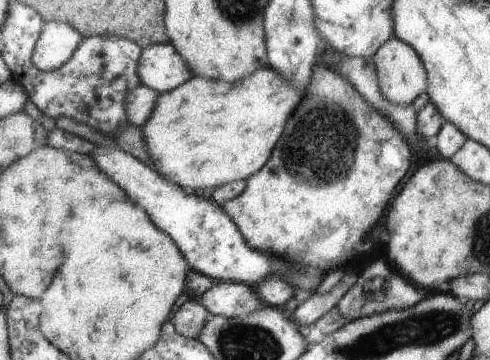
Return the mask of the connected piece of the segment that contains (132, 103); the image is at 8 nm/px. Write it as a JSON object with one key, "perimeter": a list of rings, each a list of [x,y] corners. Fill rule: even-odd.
{"perimeter":[[[141,84],[129,90],[123,100],[126,122],[136,127],[142,126],[154,108],[157,95],[156,91]]]}

